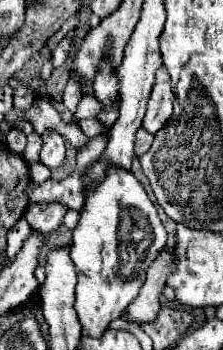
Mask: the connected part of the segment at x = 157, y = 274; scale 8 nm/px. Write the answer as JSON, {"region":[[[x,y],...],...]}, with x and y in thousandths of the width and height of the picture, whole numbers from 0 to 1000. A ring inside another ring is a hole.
{"region":[[[731,709],[713,737],[695,737],[686,760],[659,771],[659,800],[632,817],[632,840],[570,886],[570,914],[596,926],[659,926],[713,903],[722,886],[722,840],[749,806],[749,783],[767,783],[767,760],[785,760],[785,709]]]}

